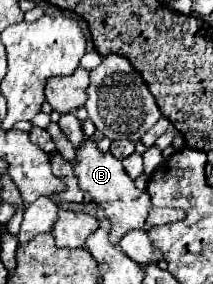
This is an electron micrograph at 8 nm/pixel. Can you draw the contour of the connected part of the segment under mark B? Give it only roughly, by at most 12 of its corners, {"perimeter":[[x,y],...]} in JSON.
{"perimeter":[[85,139],[73,165],[79,187],[111,221],[117,245],[133,229],[185,219],[157,209],[119,159]]}

